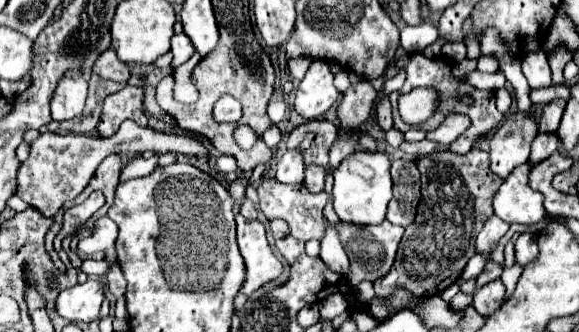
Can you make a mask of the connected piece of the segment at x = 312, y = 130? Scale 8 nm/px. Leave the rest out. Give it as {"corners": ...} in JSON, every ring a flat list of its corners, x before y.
{"corners":[[308,121,298,125,288,135,288,149,294,149,304,139,310,141,310,149,304,153,304,163,328,167,328,151,338,139,338,127,330,121]]}

